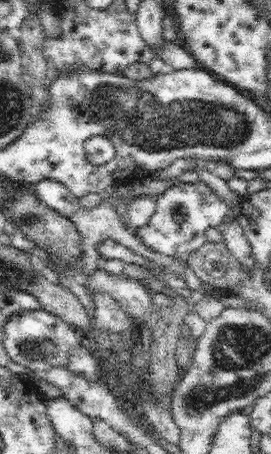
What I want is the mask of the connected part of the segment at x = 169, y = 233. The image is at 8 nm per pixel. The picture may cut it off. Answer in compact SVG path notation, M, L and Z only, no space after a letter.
M200 179L192 183L174 180L172 186L153 200L153 209L148 225L133 229L136 238L154 252L175 258L186 265L189 265L189 258L207 243L206 230L210 227L216 230L224 217L236 210L216 196Z

